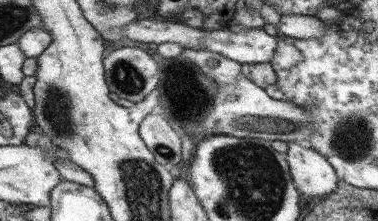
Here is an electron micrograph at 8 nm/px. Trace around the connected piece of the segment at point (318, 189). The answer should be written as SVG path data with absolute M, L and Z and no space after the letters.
M289 143L286 155L296 187L305 193L308 202L324 199L338 190L336 170L319 151L303 143Z

